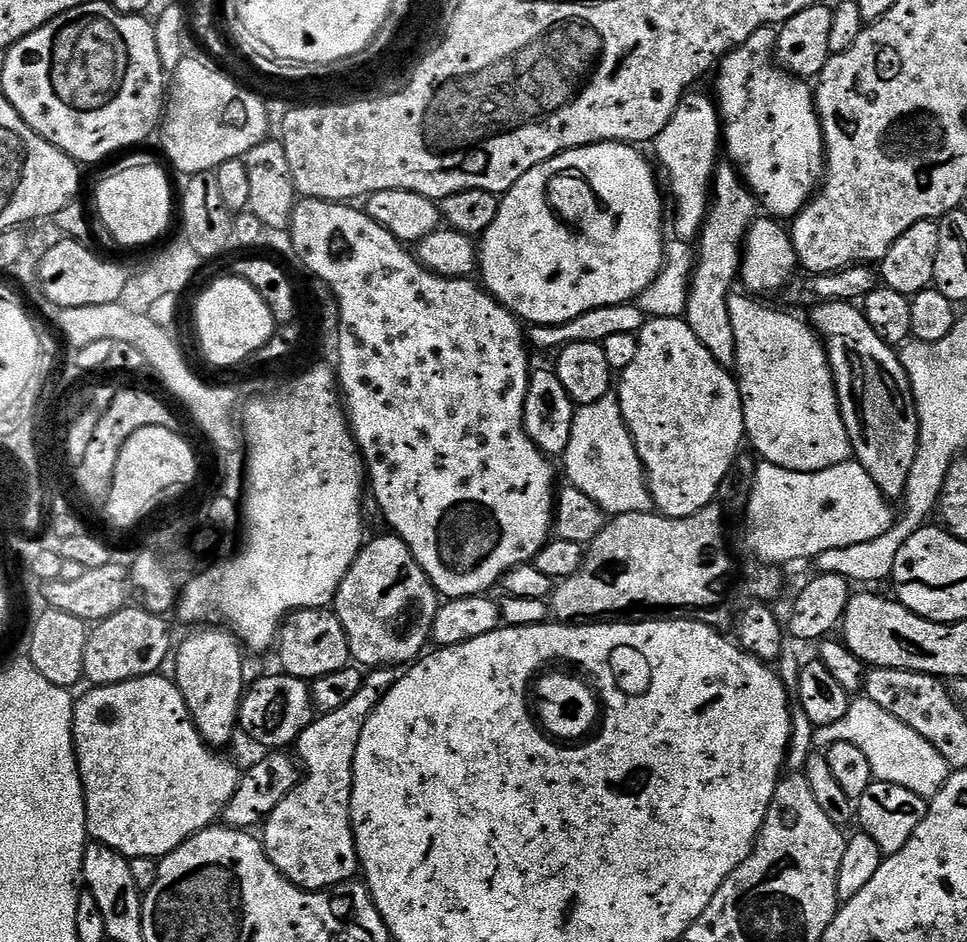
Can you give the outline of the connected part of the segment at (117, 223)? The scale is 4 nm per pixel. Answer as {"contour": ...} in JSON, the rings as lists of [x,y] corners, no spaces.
{"contour":[[[132,164],[112,172],[96,188],[96,212],[108,232],[128,248],[152,244],[172,224],[172,184],[156,164]]]}

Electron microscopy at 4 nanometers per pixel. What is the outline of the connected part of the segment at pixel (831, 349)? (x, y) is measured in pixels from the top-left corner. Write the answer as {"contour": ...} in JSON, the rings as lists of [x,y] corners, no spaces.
{"contour":[[[830,300],[813,308],[816,309],[810,323],[828,350],[828,365],[836,383],[836,397],[852,444],[852,456],[874,478],[874,486],[878,486],[880,493],[889,502],[896,502],[907,493],[920,437],[916,399],[899,351],[874,334],[874,326],[866,322],[863,311],[855,303]]]}

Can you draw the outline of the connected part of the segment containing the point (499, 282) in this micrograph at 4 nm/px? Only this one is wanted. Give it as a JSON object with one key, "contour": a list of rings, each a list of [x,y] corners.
{"contour":[[[611,140],[601,144],[591,144],[585,148],[571,148],[569,152],[560,152],[554,158],[534,166],[534,170],[522,174],[522,178],[518,178],[518,182],[514,182],[512,189],[503,193],[500,209],[494,222],[483,232],[482,239],[479,241],[480,267],[478,272],[481,277],[484,275],[483,287],[521,321],[529,320],[529,325],[532,326],[565,324],[590,310],[598,310],[604,306],[631,304],[640,297],[664,269],[664,249],[666,247],[664,200],[660,197],[659,186],[656,185],[655,170],[652,169],[651,162],[640,152],[643,151],[639,147],[630,144],[615,144]]]}

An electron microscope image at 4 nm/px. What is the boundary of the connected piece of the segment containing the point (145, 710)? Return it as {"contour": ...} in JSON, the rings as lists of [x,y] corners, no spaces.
{"contour":[[[164,674],[136,677],[130,681],[118,682],[116,685],[102,685],[89,687],[84,697],[75,701],[72,709],[72,737],[76,743],[76,761],[80,771],[80,781],[84,787],[84,801],[88,815],[88,835],[97,844],[105,844],[118,850],[129,858],[134,856],[150,856],[163,858],[173,852],[182,842],[186,842],[196,832],[203,828],[211,828],[217,823],[218,817],[223,813],[224,807],[230,802],[234,790],[240,784],[241,769],[236,769],[232,760],[227,760],[211,744],[206,743],[202,734],[196,729],[192,714],[186,704],[186,698],[180,693],[180,687],[175,679],[164,677]]]}

